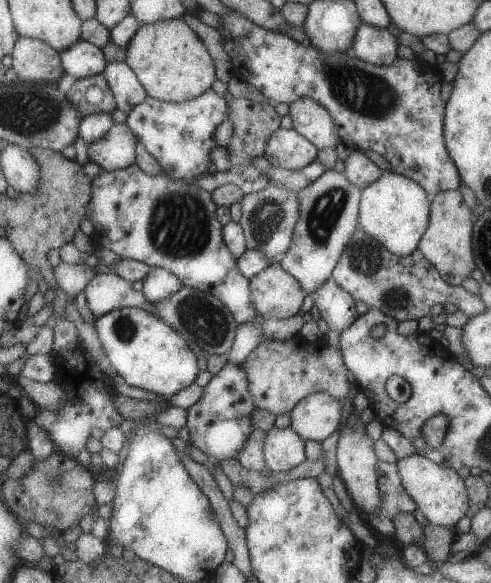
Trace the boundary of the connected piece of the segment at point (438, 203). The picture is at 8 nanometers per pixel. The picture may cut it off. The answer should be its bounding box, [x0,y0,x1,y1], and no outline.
[417,188,475,286]

